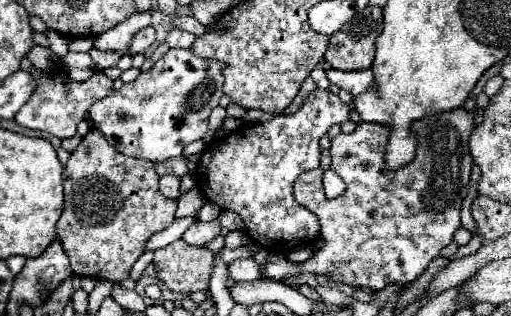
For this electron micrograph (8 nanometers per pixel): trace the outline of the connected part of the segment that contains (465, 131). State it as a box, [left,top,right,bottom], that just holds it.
[264,108,474,290]

